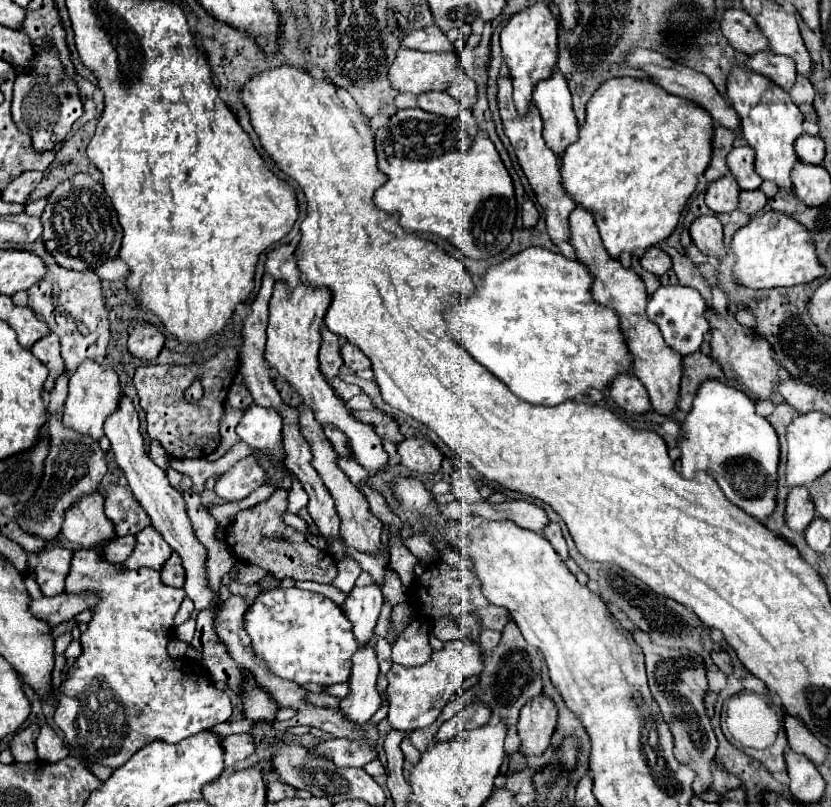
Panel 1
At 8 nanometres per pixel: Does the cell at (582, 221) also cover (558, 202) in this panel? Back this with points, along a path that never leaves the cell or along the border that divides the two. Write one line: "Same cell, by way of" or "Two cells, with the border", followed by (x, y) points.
Two cells, with the border (569, 242), (569, 215), (572, 213), (572, 210), (576, 209), (577, 205)

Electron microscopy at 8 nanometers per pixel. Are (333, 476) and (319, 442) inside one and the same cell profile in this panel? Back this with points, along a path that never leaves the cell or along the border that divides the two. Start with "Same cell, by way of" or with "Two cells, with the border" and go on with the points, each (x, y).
Same cell, by way of (324, 459)

